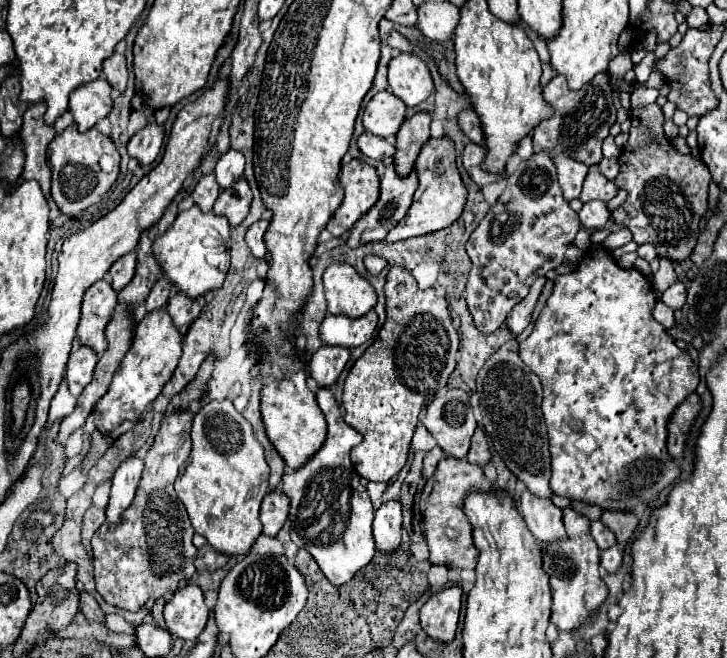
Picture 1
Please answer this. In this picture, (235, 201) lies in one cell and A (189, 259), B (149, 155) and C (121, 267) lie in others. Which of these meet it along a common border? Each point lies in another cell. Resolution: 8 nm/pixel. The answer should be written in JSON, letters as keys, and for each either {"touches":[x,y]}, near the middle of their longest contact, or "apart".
{"A":{"touches":[220,215]},"B":"apart","C":"apart"}

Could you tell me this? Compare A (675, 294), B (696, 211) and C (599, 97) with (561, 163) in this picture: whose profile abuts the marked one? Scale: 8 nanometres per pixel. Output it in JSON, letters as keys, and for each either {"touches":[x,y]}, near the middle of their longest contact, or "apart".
{"A":"apart","B":"apart","C":{"touches":[572,158]}}

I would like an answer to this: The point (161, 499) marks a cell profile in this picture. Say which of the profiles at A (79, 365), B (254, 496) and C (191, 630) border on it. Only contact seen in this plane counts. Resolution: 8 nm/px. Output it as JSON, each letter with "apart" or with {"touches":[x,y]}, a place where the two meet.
{"A":"apart","B":{"touches":[177,476]},"C":{"touches":[180,587]}}

